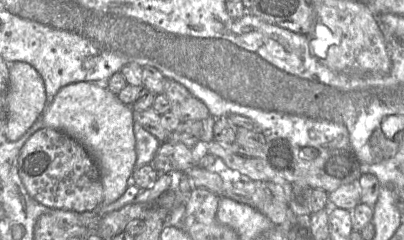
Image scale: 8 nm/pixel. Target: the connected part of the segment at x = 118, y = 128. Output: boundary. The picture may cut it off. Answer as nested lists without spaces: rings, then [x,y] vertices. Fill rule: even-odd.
[[[78,82],[59,90],[49,108],[44,109],[42,123],[43,128],[65,133],[87,150],[101,175],[102,205],[109,205],[124,194],[137,159],[133,110],[130,106],[123,104],[105,85]]]

